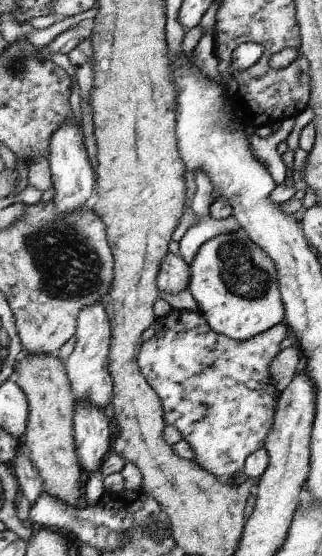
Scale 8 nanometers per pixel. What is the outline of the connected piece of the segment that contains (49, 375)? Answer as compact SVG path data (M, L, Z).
M27 354L20 364L16 366L16 372L19 378L16 384L27 395L27 400L30 402L30 415L27 422L27 435L24 436L23 450L30 456L32 464L36 466L40 478L44 482L44 491L50 496L66 502L68 506L75 506L80 498L80 461L79 456L76 456L75 443L75 393L71 389L71 381L67 376L67 370L64 368L65 362L58 356L50 354Z

